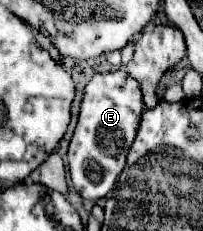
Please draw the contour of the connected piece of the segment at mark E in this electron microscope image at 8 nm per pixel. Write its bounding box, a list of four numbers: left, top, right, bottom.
[68,72,144,200]

